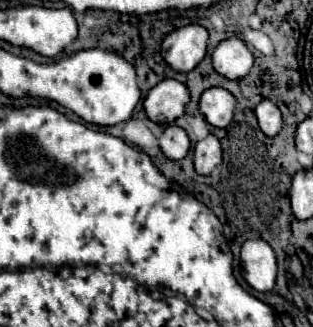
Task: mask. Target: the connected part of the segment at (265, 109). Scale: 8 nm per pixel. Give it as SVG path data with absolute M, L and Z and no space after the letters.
M263 99L255 107L255 115L257 115L261 131L267 137L275 137L279 133L279 129L281 129L281 113L279 113L279 109L277 109L275 103L271 103L269 99Z

